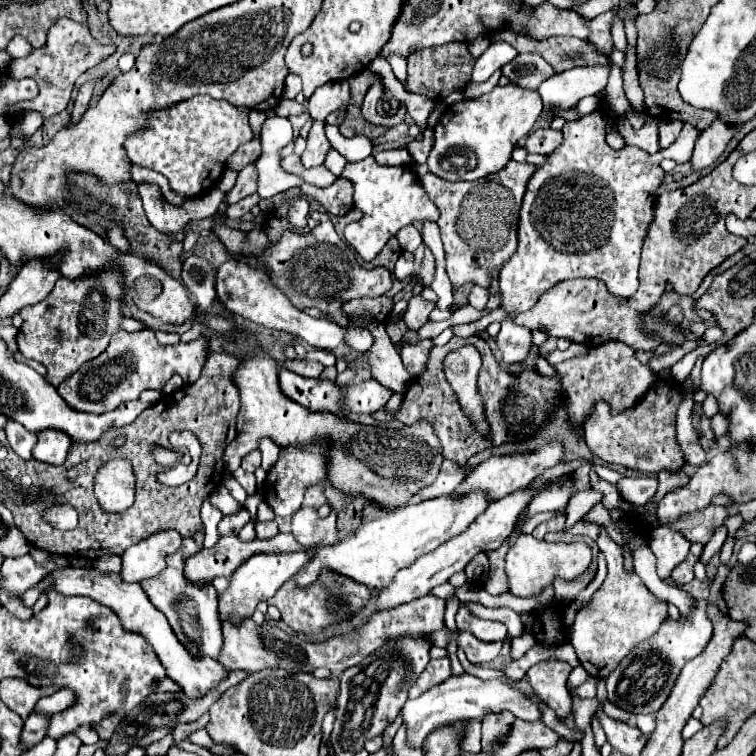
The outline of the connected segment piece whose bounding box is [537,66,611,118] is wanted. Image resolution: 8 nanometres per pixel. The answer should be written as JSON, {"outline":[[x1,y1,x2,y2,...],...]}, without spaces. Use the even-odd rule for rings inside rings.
{"outline":[[577,66,561,74,553,74,537,88,543,98,543,112,553,118,553,108,567,110,581,98,599,94,607,86,609,72,611,66]]}

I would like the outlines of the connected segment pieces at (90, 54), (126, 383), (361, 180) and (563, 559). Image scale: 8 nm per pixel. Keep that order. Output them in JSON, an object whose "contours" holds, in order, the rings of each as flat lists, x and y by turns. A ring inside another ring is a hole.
{"contours":[[[59,18,49,28,49,36,47,36,47,44,45,46,35,48,25,58,15,58,11,62,11,66,7,68,7,76,11,76,15,80,19,80,19,78,33,78,35,82,39,82,39,96,35,100,25,100,25,102,17,102,17,104,9,106,7,108,7,116,13,122,17,122,25,114,29,114,29,112,39,112,43,118,59,114,69,104,75,80,85,70,89,70,89,68,97,66,99,62,103,62,105,58,109,58,115,50,117,50,117,46,113,42,111,44,97,42,91,36,89,26,85,22,75,22,75,20,69,20,69,18]],[[143,328,139,332,117,330,107,350,97,358,85,362,71,378,67,378,57,388,57,392,75,410,103,414,115,410,125,400,137,400,143,390,163,388,173,374,179,374,185,384,196,382,206,359,207,338,203,336,187,344,179,342,175,346,163,346,157,342,155,332,149,328]],[[369,156,361,162,349,162,340,177,353,184,353,204,363,212,361,220,345,228,345,240,365,262,371,262,401,228,415,222,437,222,439,218,437,206,427,198,417,174,409,166,379,166,373,156]],[[531,534,519,536,507,552,505,570,509,578,509,592,513,592,515,596,531,596,541,592,543,586,553,584,555,578,575,580,589,568,589,562,591,562,591,548,585,542,549,544,545,540,535,540]]]}

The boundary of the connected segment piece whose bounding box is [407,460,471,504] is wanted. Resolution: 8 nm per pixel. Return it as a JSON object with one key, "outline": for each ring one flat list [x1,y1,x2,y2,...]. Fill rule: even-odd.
{"outline":[[443,460,437,480,435,480,433,484,421,488,407,504,419,504,419,502,429,500,429,498,437,498,437,496,451,494,451,492,459,486,459,480,463,480,463,476,465,476,469,470,471,470,471,468,467,468,467,466,459,468,457,464,451,464,451,460]]}

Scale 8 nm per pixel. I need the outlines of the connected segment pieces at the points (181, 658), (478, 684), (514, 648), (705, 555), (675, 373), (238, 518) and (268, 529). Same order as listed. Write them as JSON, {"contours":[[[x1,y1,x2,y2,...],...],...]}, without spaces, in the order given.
{"contours":[[[61,568,49,574,55,584,51,588,55,588,57,592,63,592,65,596,89,596,93,600,97,600,99,604,109,606,121,620,121,626,125,632,135,632,139,636,143,636,151,646,153,652,157,654,157,658,161,660,167,676,171,680,175,680,181,690,191,696,191,698,199,698,203,694,207,694,211,688,215,688,229,672,219,668,219,662,209,658,209,656,201,656,195,658,187,652,187,648,173,636,173,630,167,622,167,618,163,616,163,612,159,612,147,598,147,594,143,592,143,588,139,584,123,584,123,580,119,580,117,574,111,572,101,572,97,568]],[[471,674,463,676,451,676,443,684,437,684,435,688,427,690,415,700,407,700,403,706,403,720,407,724,407,738,413,746,419,746,425,736,435,730,441,724,449,724,455,720,467,720,467,718,483,718,487,712,511,712,515,718,521,720,539,720,541,718,541,708,539,708,539,698,533,694,523,694,519,688,509,686,501,678,491,678,491,680,481,680]],[[525,631,522,636,515,637,510,643,510,655,514,660,517,660,536,643,534,635]],[[717,526,715,533,711,536,711,540,705,545,704,551,701,555,701,562,706,566,714,554,717,554,727,538,727,528,723,526]],[[711,343,707,346,700,346,697,349,686,354,680,361,671,367,671,373,674,380,682,384,689,376,698,357,706,357,717,346,717,343]],[[239,510,235,514,229,514,229,516,223,516,221,522,219,522,219,536,229,536,229,532,235,532,239,534,239,530,245,526,245,522,249,522,251,514,247,510]],[[269,520,269,522,257,522,255,526,255,532,259,538,271,538,275,536,279,530,277,530,277,522,275,520]]]}

